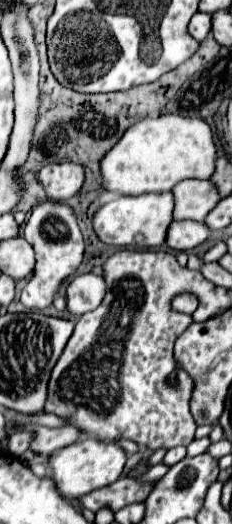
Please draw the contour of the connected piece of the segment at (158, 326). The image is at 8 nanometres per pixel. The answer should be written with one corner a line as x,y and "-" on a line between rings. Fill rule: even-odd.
117,251
115,255
111,255
105,265
105,283
107,283
107,295
103,299
103,303
95,309
95,311
89,311
85,313
77,325
75,325
75,331
61,355
61,359
57,361
55,369
53,369
53,375
51,375
51,381
49,381
49,399
45,403
45,411
47,413
55,413
59,417
67,417
73,425
77,425
85,435
89,437
99,437
99,439
131,439
135,441
137,445
145,445
153,451
157,449
171,449
171,447
177,447
177,445
189,445
193,441
193,435
195,435
195,423
193,423
193,417
189,415
189,399
191,399
191,389
193,389
193,381
189,379
189,375
185,371
177,371
175,369
175,359
173,359
173,343
177,339
177,335
181,335
181,331
185,331
185,327
189,327
189,323
193,323
193,319
185,313
179,313
171,307
171,301
175,295
183,293
183,291
191,291
191,289
215,289
213,283
209,283
207,279
201,277
199,271
189,271
187,267
181,267
175,259
175,255
171,253
165,253
165,251
-
175,371
177,379
175,383
169,383
169,375

